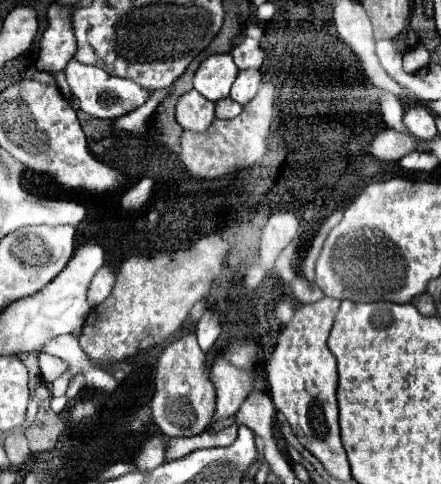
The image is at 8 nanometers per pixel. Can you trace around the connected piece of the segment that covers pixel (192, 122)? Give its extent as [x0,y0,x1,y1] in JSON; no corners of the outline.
[175,89,215,131]

